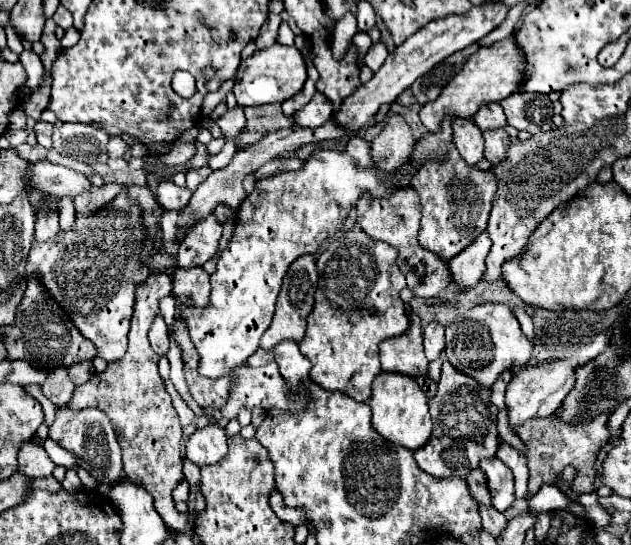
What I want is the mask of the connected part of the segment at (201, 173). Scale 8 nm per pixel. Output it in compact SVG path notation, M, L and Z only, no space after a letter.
M204 166L204 168L198 168L198 170L194 170L194 168L188 170L188 172L186 172L186 188L194 192L194 190L198 188L198 184L204 182L204 180L210 176L210 172L212 172L210 166Z

